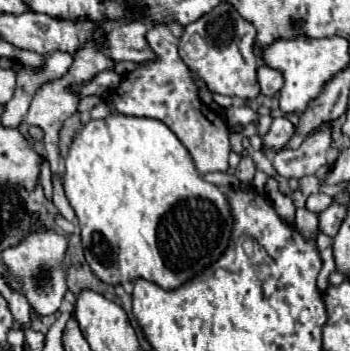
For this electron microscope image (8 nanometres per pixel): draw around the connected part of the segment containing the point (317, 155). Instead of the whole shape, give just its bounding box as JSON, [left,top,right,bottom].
[272,128,330,178]

